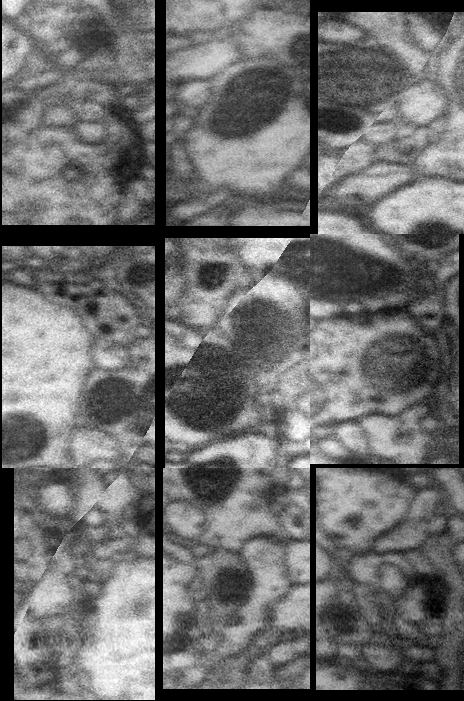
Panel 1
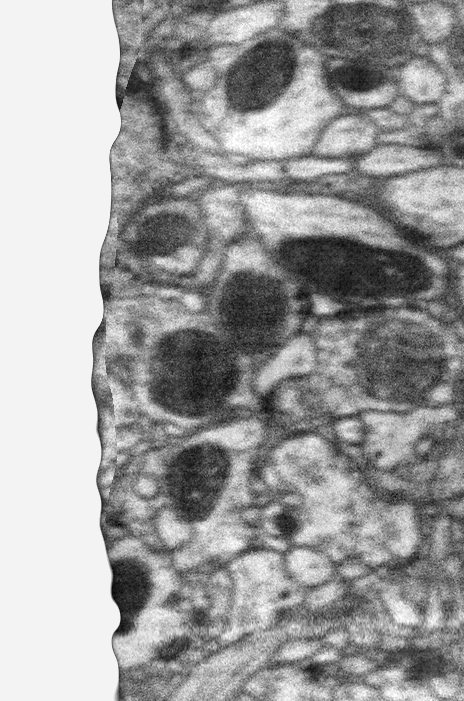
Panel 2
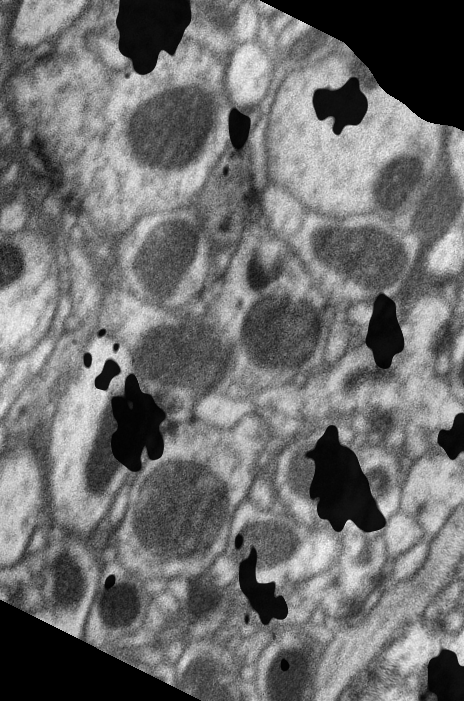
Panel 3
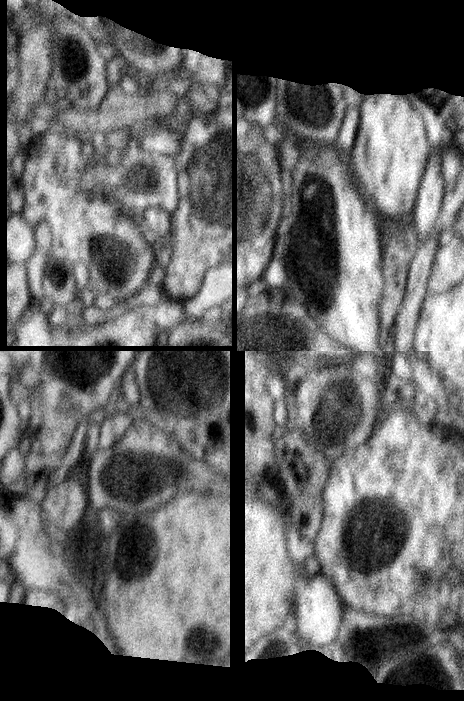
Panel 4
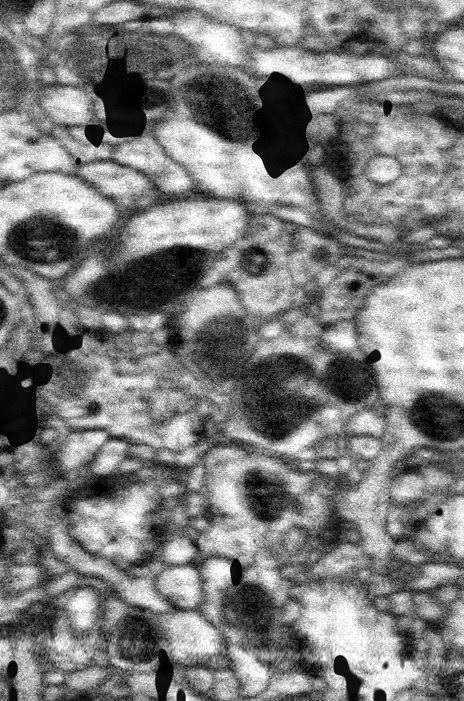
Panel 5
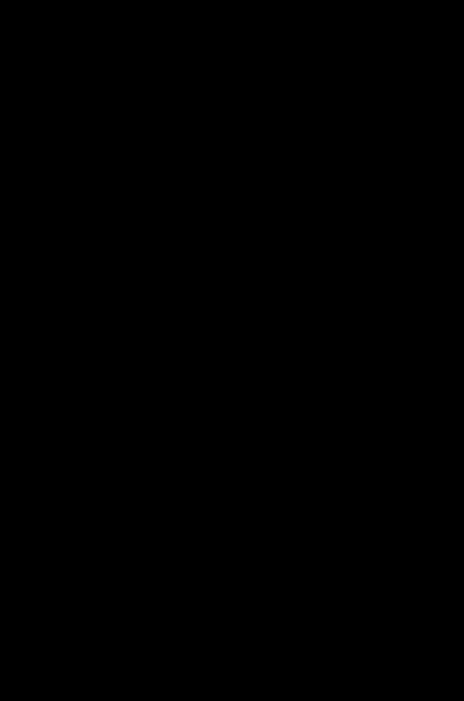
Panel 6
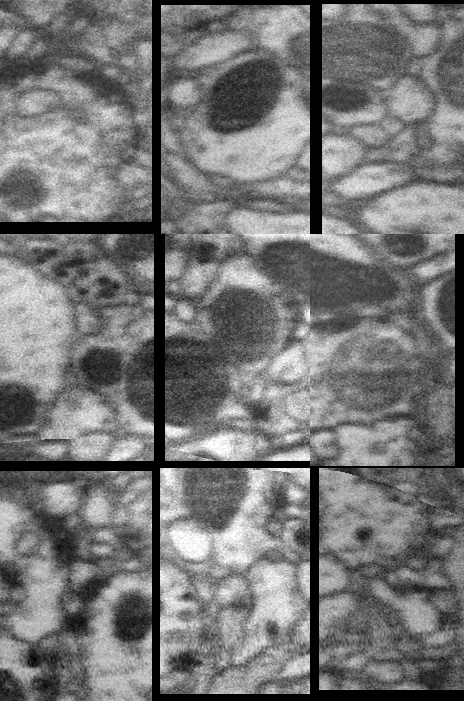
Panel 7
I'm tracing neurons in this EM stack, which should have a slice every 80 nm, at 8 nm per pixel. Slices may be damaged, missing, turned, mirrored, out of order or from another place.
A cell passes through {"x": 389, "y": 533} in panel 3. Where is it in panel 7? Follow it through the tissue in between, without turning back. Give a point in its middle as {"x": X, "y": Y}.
{"x": 323, "y": 576}

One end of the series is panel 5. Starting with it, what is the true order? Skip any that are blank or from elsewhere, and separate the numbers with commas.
5, 1, 7, 2, 4, 3

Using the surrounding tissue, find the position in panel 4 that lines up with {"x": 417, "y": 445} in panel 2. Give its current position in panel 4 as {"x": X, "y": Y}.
{"x": 147, "y": 152}

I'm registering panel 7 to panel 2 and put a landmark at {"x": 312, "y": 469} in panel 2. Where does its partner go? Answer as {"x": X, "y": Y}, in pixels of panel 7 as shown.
{"x": 334, "y": 477}

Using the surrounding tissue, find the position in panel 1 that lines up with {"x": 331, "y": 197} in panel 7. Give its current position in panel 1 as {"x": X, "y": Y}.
{"x": 350, "y": 197}

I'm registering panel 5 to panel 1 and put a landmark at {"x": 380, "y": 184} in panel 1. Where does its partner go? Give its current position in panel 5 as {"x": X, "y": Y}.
{"x": 99, "y": 183}

